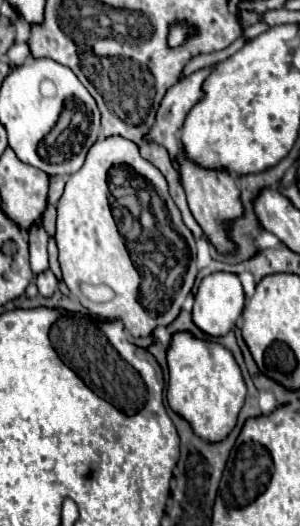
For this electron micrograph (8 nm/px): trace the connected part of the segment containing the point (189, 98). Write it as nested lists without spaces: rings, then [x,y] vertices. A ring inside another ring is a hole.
[[[201,69],[179,83],[175,83],[163,97],[153,127],[145,133],[147,141],[155,141],[163,145],[172,161],[176,171],[179,173],[179,165],[176,156],[179,153],[179,123],[183,123],[183,115],[203,97],[203,79],[207,79],[209,69]]]

